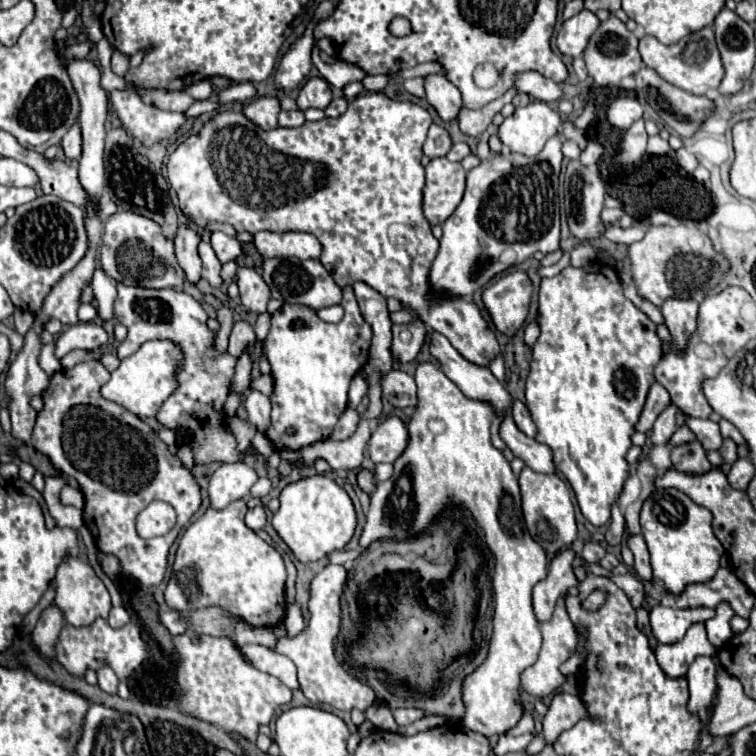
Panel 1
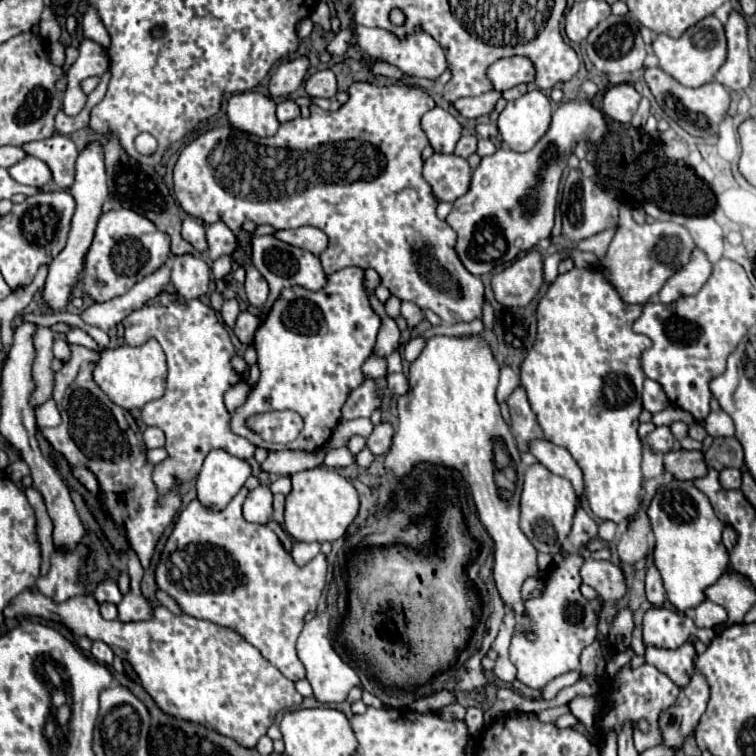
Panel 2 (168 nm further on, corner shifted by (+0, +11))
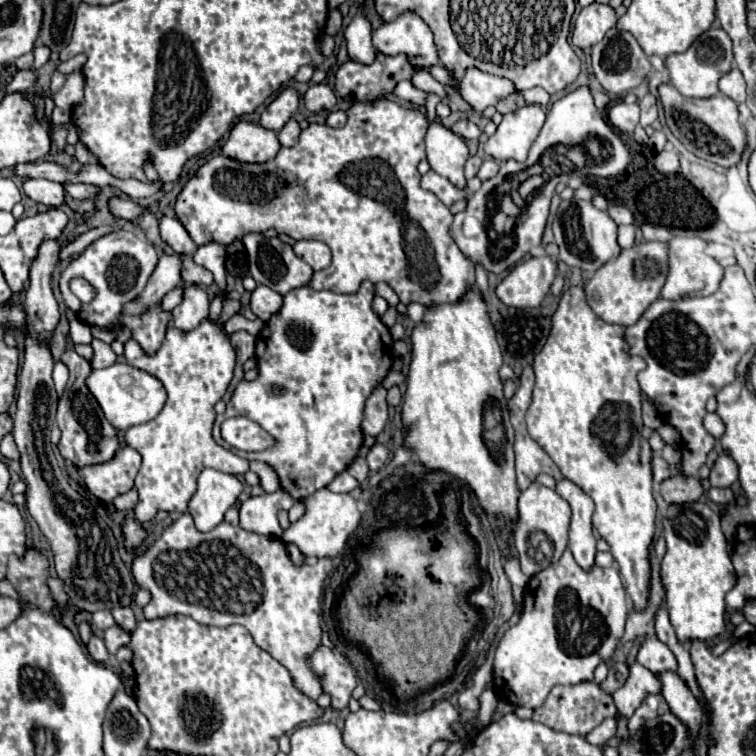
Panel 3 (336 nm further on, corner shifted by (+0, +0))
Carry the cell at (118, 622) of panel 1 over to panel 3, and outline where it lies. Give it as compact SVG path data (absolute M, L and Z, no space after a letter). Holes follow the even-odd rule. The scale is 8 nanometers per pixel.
M98 610L98 612L92 614L92 624L94 624L94 630L96 630L96 632L104 632L106 628L114 626L116 622L114 622L110 610Z

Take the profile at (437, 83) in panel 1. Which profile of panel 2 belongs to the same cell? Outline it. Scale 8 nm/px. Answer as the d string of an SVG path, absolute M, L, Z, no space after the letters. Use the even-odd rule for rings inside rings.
M356 27L356 41L358 41L360 51L366 57L372 57L372 59L378 59L378 61L386 61L390 65L396 65L408 77L422 77L422 79L438 81L438 77L446 71L446 57L444 57L442 47L428 33L422 33L422 31L414 31L404 41L400 41L394 33L388 33L384 29Z

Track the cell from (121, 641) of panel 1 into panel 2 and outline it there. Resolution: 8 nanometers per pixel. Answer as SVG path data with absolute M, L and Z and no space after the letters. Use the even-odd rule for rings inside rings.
M26 589L24 593L16 595L8 603L6 615L8 617L42 617L46 621L64 625L74 637L104 641L114 651L114 655L132 663L144 689L160 705L160 709L164 709L164 713L172 713L174 717L196 721L208 729L214 729L226 737L232 737L244 747L256 747L258 739L266 735L278 711L302 703L302 695L294 689L294 683L288 677L284 677L270 661L266 661L256 647L248 645L238 633L232 633L232 629L224 629L212 621L194 619L190 615L174 615L164 605L158 605L154 609L154 617L150 621L122 623L118 619L116 621L102 619L98 603L90 595L78 595L56 605L54 601L48 601L48 597L44 597L42 593L32 593L30 589Z

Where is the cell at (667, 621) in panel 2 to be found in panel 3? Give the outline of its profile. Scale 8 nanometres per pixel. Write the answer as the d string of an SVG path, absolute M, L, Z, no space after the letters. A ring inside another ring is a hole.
M646 638L638 652L638 662L648 668L654 676L662 672L676 672L676 658L666 644L660 644L658 638Z

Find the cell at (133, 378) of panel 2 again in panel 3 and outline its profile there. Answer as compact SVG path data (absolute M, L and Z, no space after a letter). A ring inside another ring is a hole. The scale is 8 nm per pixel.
M112 364L102 370L92 370L90 376L86 378L86 386L100 404L106 420L116 428L116 430L128 430L132 426L150 422L152 418L158 416L158 412L164 406L166 392L160 380L154 376L148 376L148 372L132 368L130 364Z

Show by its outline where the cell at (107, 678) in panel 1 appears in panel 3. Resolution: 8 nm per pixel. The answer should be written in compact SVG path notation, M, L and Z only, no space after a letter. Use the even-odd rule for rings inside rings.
M92 634L90 640L88 640L88 652L90 656L96 660L96 662L102 662L102 664L108 664L110 662L110 656L108 656L108 650L104 646L104 640L100 634Z

